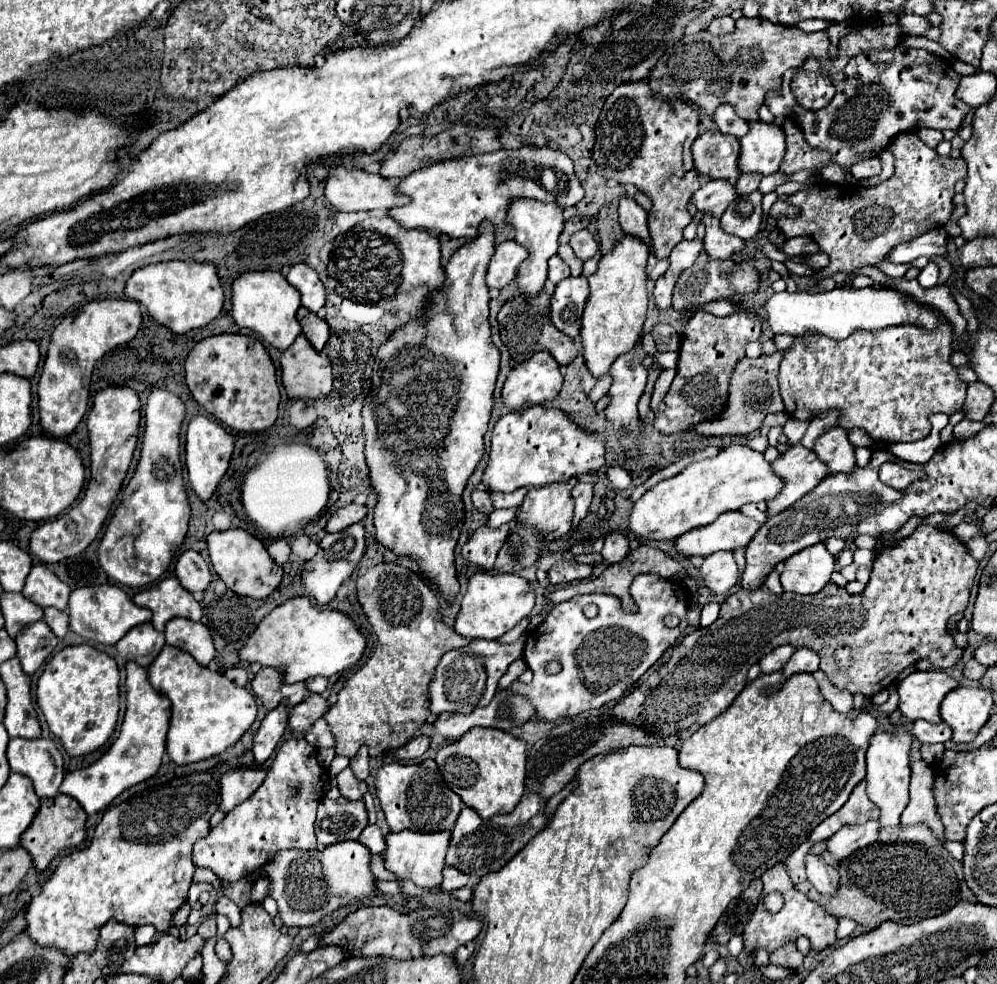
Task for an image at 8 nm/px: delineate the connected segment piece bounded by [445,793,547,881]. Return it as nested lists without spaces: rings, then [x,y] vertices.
[[[533,793],[523,795],[523,799],[519,801],[519,805],[515,807],[513,813],[495,815],[489,821],[481,819],[473,809],[463,807],[455,821],[455,827],[451,831],[451,843],[447,849],[445,863],[467,873],[471,877],[471,881],[477,881],[483,875],[501,869],[513,855],[517,855],[523,849],[523,845],[531,837],[535,837],[547,825],[543,807],[545,807],[545,801]]]

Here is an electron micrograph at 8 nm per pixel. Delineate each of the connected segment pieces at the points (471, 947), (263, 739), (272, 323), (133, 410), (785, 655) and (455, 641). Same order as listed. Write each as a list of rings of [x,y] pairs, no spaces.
[[[475,941],[459,947],[459,949],[455,951],[455,955],[453,955],[453,957],[455,957],[455,963],[457,963],[457,965],[463,965],[463,963],[473,955],[473,951],[475,951]]]
[[[281,701],[273,711],[267,713],[259,731],[255,733],[255,739],[253,739],[255,765],[263,765],[269,759],[269,755],[277,747],[277,741],[285,733],[285,727],[287,727],[287,707],[285,707],[285,701]]]
[[[253,271],[239,275],[231,285],[231,305],[233,319],[239,327],[251,329],[261,335],[269,345],[279,351],[285,351],[301,333],[301,327],[295,319],[297,309],[301,307],[299,293],[287,283],[287,279],[277,271]]]
[[[105,387],[95,395],[93,407],[87,415],[89,447],[91,447],[91,479],[83,499],[73,509],[69,509],[67,515],[51,519],[33,531],[29,547],[31,553],[41,563],[59,563],[67,557],[79,555],[97,537],[131,465],[131,457],[137,445],[139,419],[141,419],[141,403],[133,389]]]
[[[783,645],[783,647],[777,647],[777,649],[773,649],[771,653],[767,653],[761,661],[759,661],[759,665],[761,665],[761,671],[763,673],[773,673],[773,671],[777,671],[777,669],[783,669],[783,665],[789,661],[789,657],[793,655],[793,645]]]
[[[377,563],[365,575],[359,575],[357,601],[379,643],[323,717],[335,735],[337,755],[353,757],[361,745],[369,745],[369,755],[377,757],[391,747],[403,747],[415,737],[415,731],[429,717],[427,689],[441,655],[465,647],[469,639],[445,627],[435,591],[417,573],[397,563]]]

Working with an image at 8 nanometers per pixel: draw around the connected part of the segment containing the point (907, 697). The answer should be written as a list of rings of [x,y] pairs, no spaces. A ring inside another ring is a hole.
[[[915,671],[899,681],[899,709],[905,721],[913,723],[925,719],[929,723],[939,723],[939,705],[949,689],[959,683],[945,671]]]

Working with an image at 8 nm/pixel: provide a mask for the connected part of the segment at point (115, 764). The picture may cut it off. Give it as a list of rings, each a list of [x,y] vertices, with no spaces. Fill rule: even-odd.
[[[133,661],[127,663],[125,699],[127,699],[127,711],[121,725],[121,733],[115,739],[115,743],[93,765],[67,773],[59,787],[61,793],[79,801],[79,805],[85,809],[87,815],[105,811],[113,803],[113,799],[121,795],[125,789],[151,779],[157,773],[165,753],[165,735],[171,717],[171,703],[167,697],[161,697],[161,693],[157,693],[149,685],[147,671]]]

